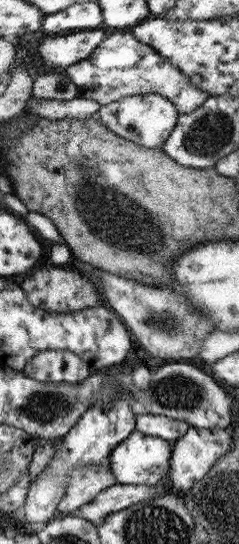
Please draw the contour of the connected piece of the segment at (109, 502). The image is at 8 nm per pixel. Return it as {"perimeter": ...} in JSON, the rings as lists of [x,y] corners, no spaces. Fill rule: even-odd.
{"perimeter":[[[116,483],[72,514],[86,518],[87,521],[98,527],[109,514],[127,509],[140,501],[151,499],[157,491],[159,491],[159,487],[156,483],[141,485]]]}

